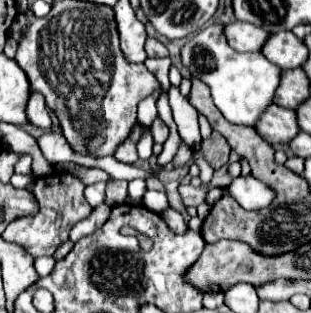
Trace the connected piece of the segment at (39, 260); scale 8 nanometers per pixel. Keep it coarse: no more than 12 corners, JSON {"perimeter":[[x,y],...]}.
{"perimeter":[[36,257],[34,267],[40,277],[54,269],[54,257]]}

